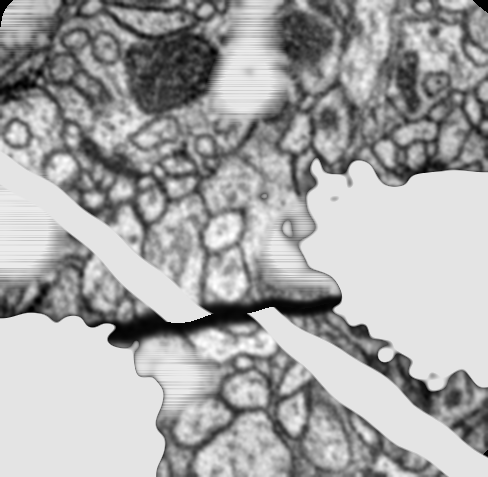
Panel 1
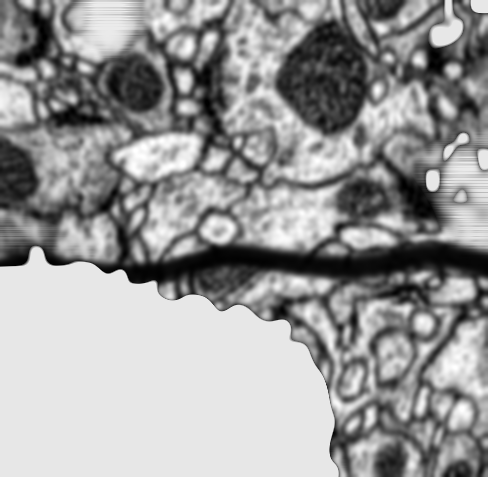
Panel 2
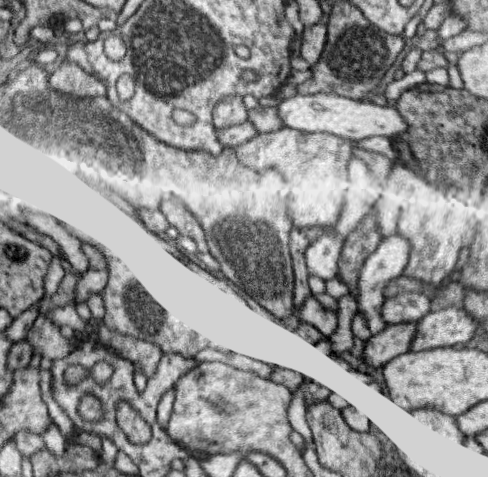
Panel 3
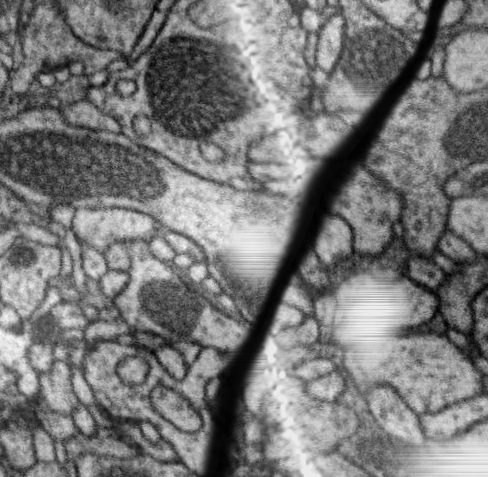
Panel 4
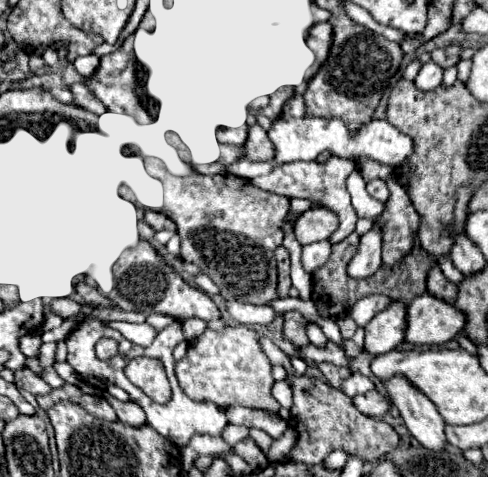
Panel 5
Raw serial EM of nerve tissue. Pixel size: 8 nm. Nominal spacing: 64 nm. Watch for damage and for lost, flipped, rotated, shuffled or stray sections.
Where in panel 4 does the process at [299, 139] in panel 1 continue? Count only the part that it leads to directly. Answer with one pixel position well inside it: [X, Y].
[99, 227]

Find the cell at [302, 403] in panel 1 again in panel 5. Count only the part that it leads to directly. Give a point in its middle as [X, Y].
[374, 405]

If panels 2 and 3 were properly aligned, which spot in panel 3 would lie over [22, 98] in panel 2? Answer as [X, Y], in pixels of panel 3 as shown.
[467, 68]

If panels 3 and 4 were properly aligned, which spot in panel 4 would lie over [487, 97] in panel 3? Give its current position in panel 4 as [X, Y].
[461, 91]

